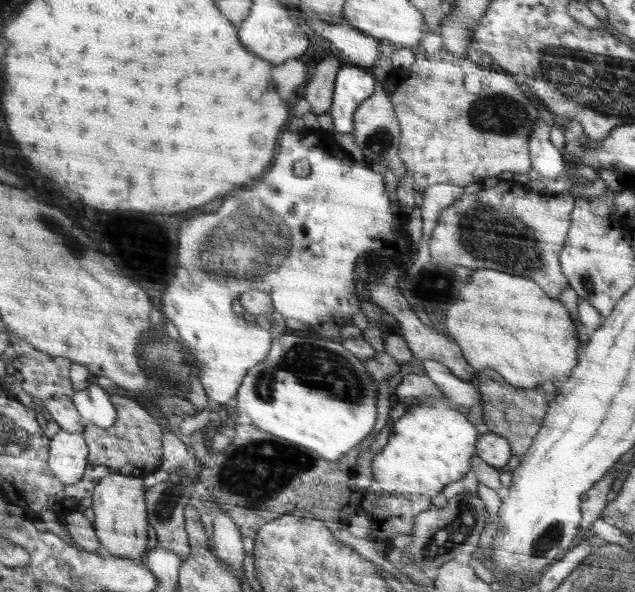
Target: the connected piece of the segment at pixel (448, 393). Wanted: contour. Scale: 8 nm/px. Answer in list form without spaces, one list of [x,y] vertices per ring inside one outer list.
[[[432,359],[423,360],[422,363],[426,376],[442,391],[443,397],[467,408],[482,406],[480,391],[471,384],[471,381],[461,381],[442,363]]]

